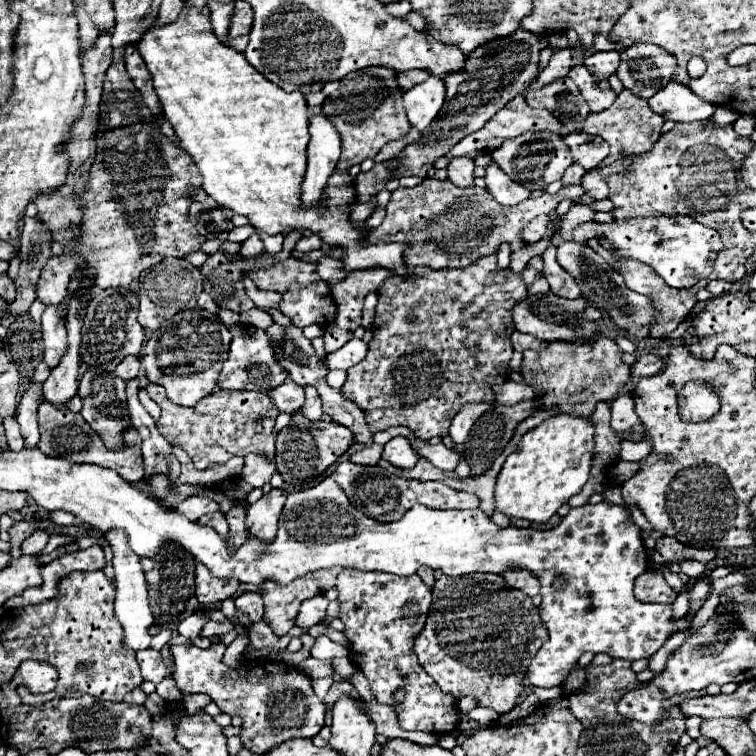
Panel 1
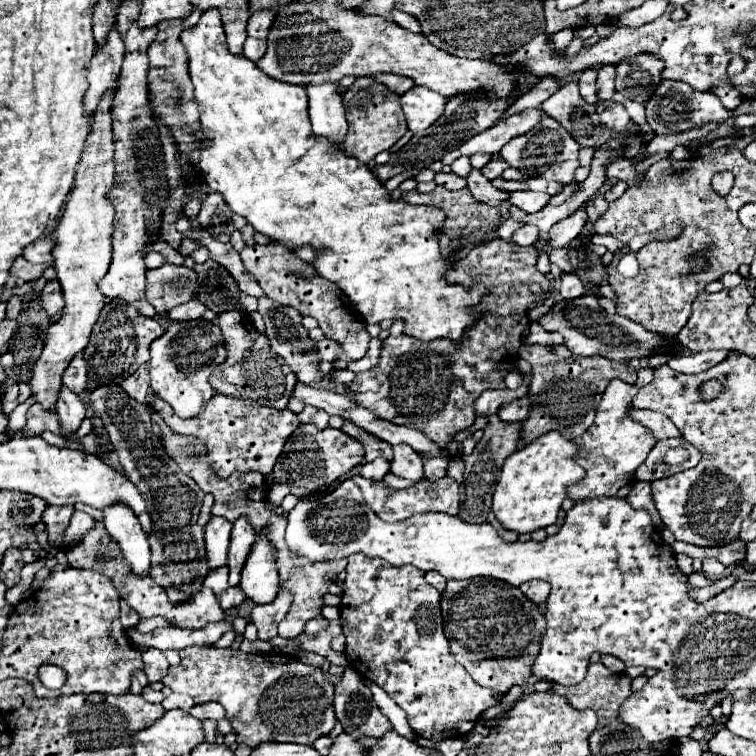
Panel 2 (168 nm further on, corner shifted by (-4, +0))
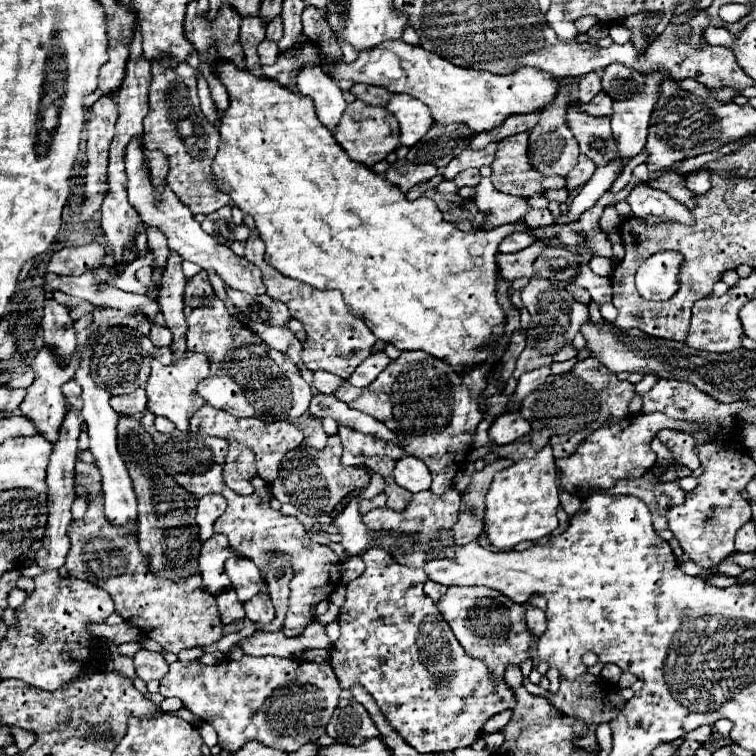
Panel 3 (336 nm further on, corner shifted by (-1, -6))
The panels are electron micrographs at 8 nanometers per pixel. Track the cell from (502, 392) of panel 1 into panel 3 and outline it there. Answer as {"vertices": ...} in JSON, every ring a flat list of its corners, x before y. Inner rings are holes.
{"vertices":[[511,410,511,412,503,412,495,418,495,422,489,428,489,440,493,444,509,444,521,436,525,436,527,432,531,432,531,424,527,424,527,420,523,420,519,410]]}

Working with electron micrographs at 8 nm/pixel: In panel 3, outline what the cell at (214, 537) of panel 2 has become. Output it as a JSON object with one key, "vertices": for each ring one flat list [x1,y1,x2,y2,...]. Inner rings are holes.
{"vertices":[[213,534,205,540,199,556,199,570,201,570,201,588,209,594,219,594,231,586,225,574,225,560,233,554,233,548,227,544,227,536]]}

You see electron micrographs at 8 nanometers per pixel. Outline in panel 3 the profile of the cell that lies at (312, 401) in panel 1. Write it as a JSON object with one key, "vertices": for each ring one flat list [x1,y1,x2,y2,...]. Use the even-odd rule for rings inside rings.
{"vertices":[[303,414,303,416,299,416,299,418,291,420,291,422,305,434,305,440,303,440,305,446,311,446,311,448,317,448,317,450,327,446,327,434,325,434,323,424,321,424,319,418]]}

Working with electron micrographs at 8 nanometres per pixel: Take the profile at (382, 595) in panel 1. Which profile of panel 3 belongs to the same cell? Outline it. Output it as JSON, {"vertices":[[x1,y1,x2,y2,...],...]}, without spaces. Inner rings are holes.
{"vertices":[[381,548,363,552,361,560,365,562,365,572,347,584,347,600,337,618,341,636,331,648,331,666,341,688,351,688,353,684,365,686,389,724,417,752,439,752,471,746,481,734,487,718,501,710,515,708,515,694,505,682,491,682,487,678,485,664,469,658,463,652,435,602,423,592,427,574,421,568,397,564,395,558]]}

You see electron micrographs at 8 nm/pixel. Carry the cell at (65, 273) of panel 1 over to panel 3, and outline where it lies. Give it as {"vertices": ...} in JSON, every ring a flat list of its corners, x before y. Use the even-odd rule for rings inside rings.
{"vertices":[[55,300,45,302,45,316,43,316,43,330,45,330,45,344,55,348,61,360,73,354,77,348,73,320,65,306,57,304]]}

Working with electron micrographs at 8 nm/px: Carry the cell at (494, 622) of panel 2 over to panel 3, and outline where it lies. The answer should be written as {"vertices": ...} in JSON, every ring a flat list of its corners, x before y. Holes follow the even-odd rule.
{"vertices":[[449,586,445,596,437,602,437,608,451,626,463,650,469,652,471,658,483,660,487,664,491,680,503,680,505,668,509,664,521,666,531,658,529,648,535,642,535,636,527,628,525,608,501,592,483,586]]}

